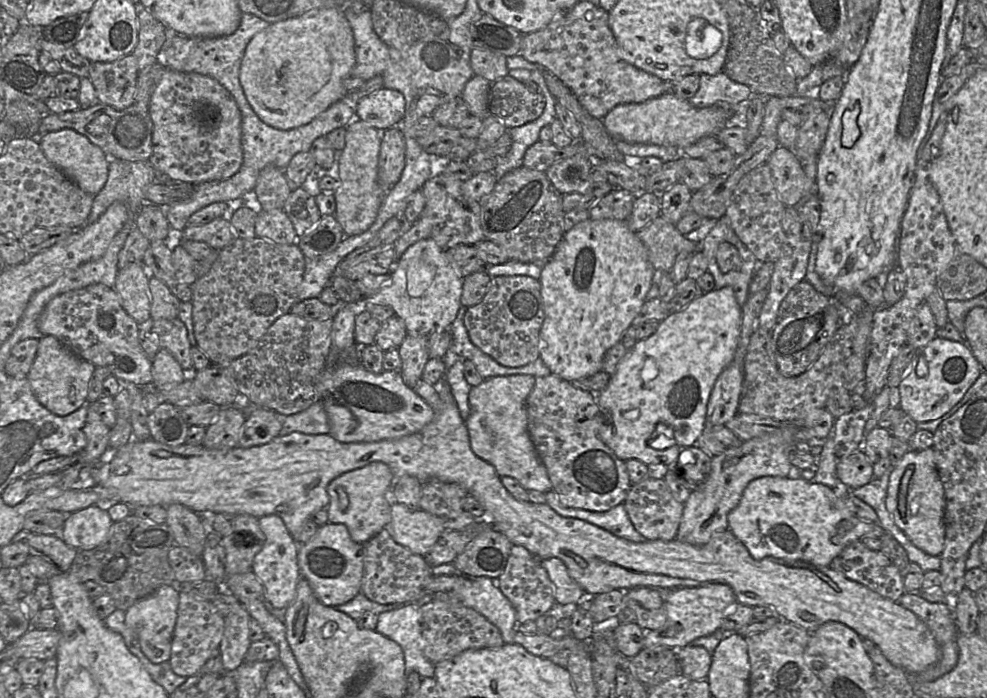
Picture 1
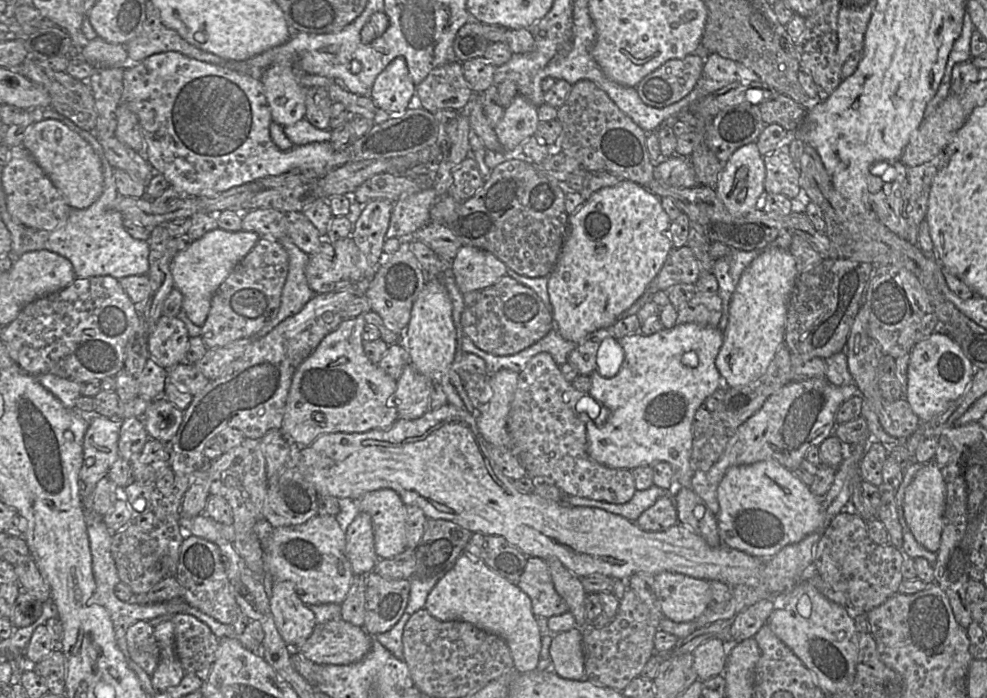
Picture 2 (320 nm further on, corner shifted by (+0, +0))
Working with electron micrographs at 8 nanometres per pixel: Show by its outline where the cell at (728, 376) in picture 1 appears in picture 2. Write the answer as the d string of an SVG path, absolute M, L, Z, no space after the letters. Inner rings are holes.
M767 246L744 269L732 295L723 344L715 365L728 387L747 385L763 375L784 343L787 305L799 273L788 249Z

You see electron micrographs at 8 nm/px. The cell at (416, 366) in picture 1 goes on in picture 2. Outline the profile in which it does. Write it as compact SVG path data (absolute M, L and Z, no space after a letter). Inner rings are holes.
M411 363L405 366L395 391L395 404L400 419L417 419L429 410L434 381L420 373Z

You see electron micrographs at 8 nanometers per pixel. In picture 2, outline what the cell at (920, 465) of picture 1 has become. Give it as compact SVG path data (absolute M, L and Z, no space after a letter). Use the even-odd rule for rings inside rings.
M934 459L917 471L905 490L903 509L906 523L916 541L925 549L937 552L941 543L943 515L946 507L946 485Z

